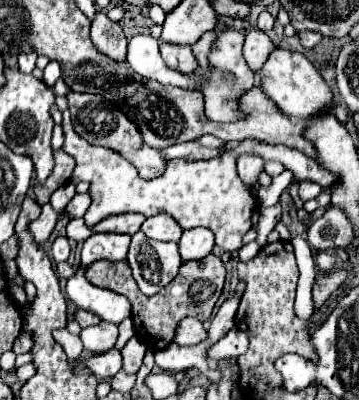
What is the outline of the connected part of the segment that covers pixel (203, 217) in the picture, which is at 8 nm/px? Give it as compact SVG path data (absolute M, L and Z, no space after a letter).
M63 114L63 134L65 134L65 146L63 150L71 154L77 162L71 182L87 180L89 182L89 194L91 194L91 206L85 212L85 224L93 228L97 222L101 222L107 216L123 214L123 212L139 212L143 216L155 216L159 212L171 214L183 230L205 226L215 234L215 244L223 250L237 250L241 248L241 238L251 228L251 212L257 208L257 200L251 196L249 188L239 180L237 176L237 158L243 154L257 154L265 160L279 160L283 164L289 164L289 170L295 170L295 178L301 180L313 180L325 190L331 188L331 182L335 182L335 174L321 170L321 166L287 146L271 146L267 142L259 140L243 140L233 150L225 150L221 156L213 160L167 160L167 168L159 178L143 180L135 166L125 160L119 152L103 146L93 146L87 140L83 140L71 124L69 114Z

